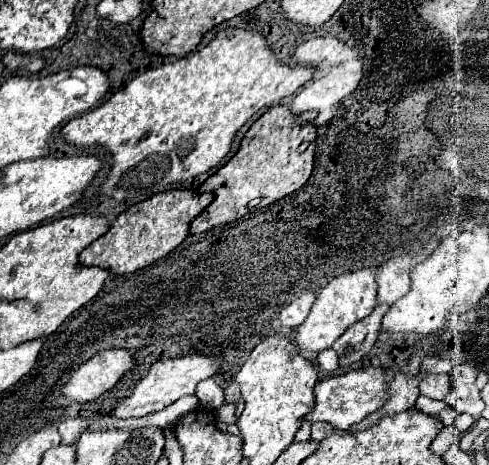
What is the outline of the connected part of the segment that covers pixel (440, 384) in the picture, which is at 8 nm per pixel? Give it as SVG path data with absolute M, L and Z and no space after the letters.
M428 374L420 382L420 394L434 398L434 400L444 400L452 388L450 376L448 374Z

